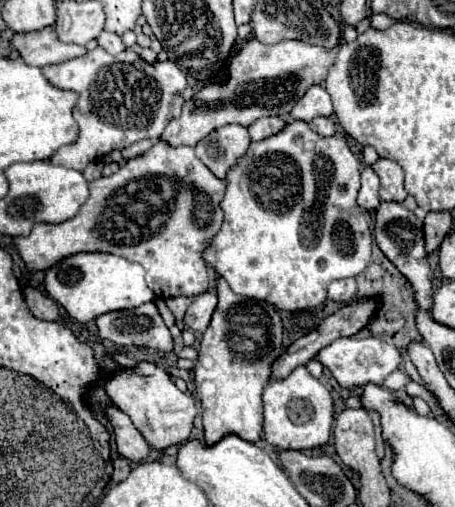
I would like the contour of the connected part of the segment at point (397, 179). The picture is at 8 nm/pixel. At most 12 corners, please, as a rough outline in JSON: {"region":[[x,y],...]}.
{"region":[[378,159],[380,199],[406,199],[404,171],[396,161]]}

